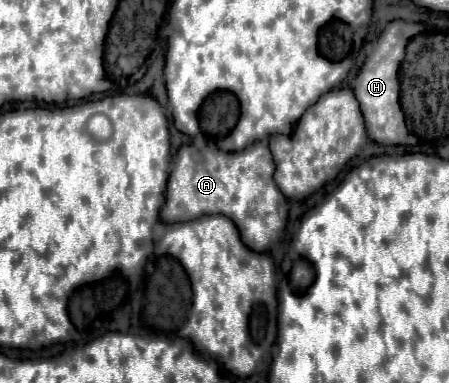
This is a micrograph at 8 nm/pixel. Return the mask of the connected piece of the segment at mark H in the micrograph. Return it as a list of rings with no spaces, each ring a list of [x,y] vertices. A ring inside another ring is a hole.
[[[393,21],[386,26],[380,34],[381,36],[375,41],[363,45],[368,53],[362,69],[358,71],[356,79],[352,81],[352,89],[360,103],[360,111],[364,115],[366,133],[378,145],[402,145],[408,137],[404,115],[402,115],[402,109],[398,103],[398,93],[400,93],[398,73],[410,39],[423,32],[424,29],[425,26],[422,23]]]

